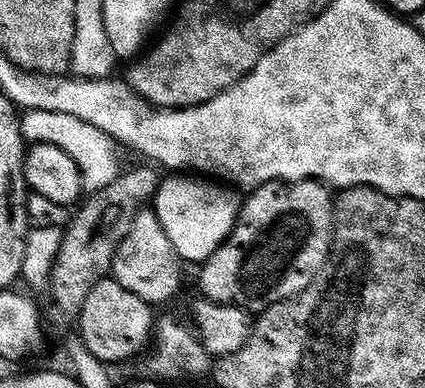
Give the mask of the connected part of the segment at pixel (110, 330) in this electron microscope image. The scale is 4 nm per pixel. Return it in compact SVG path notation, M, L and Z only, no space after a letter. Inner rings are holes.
M105 278L92 286L90 294L86 294L86 302L82 302L78 334L86 350L90 350L94 358L98 358L103 364L115 366L123 360L134 359L136 355L139 357L149 347L154 336L152 312L153 305L138 298L138 294L130 294L130 290L126 290L126 286L122 286L117 280Z

